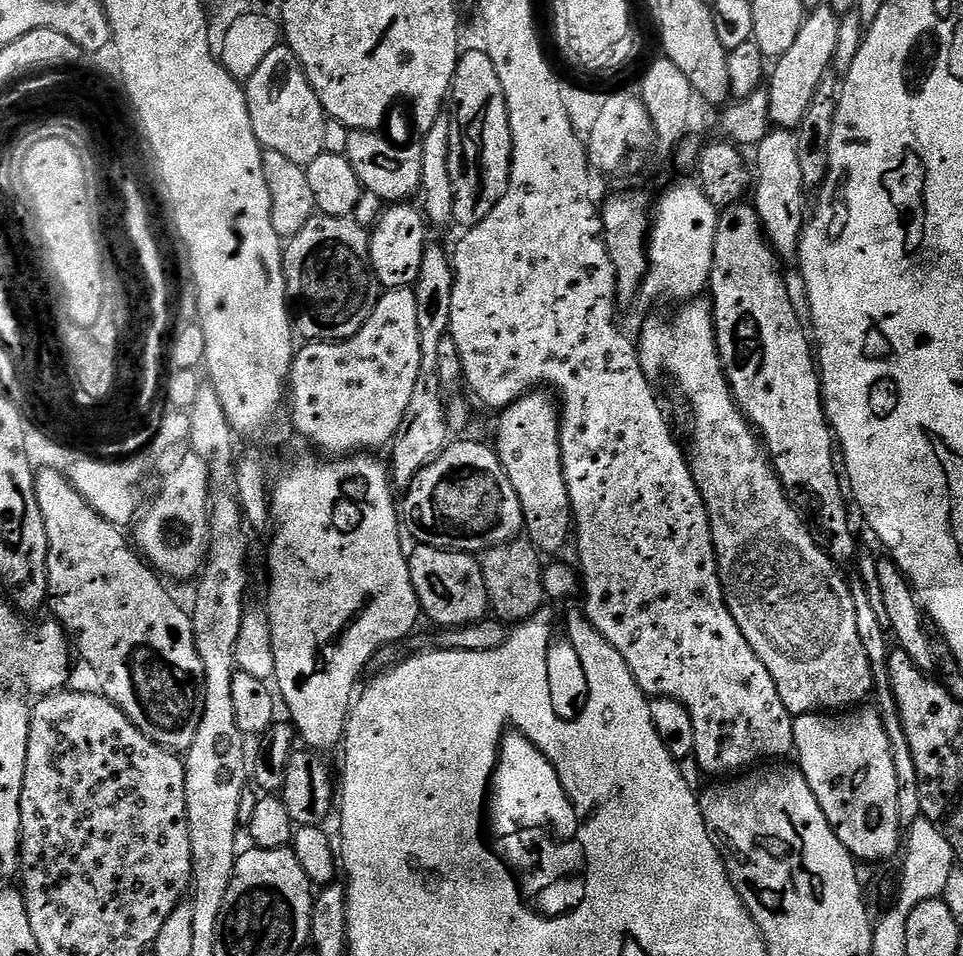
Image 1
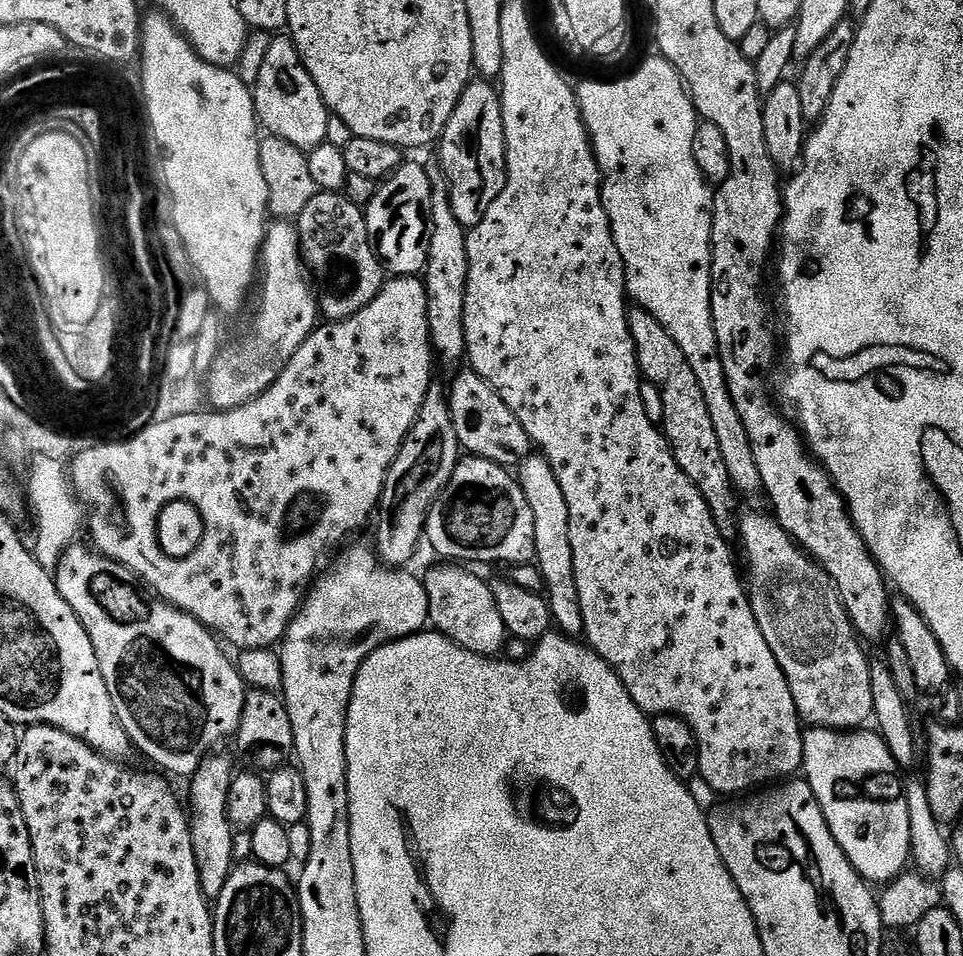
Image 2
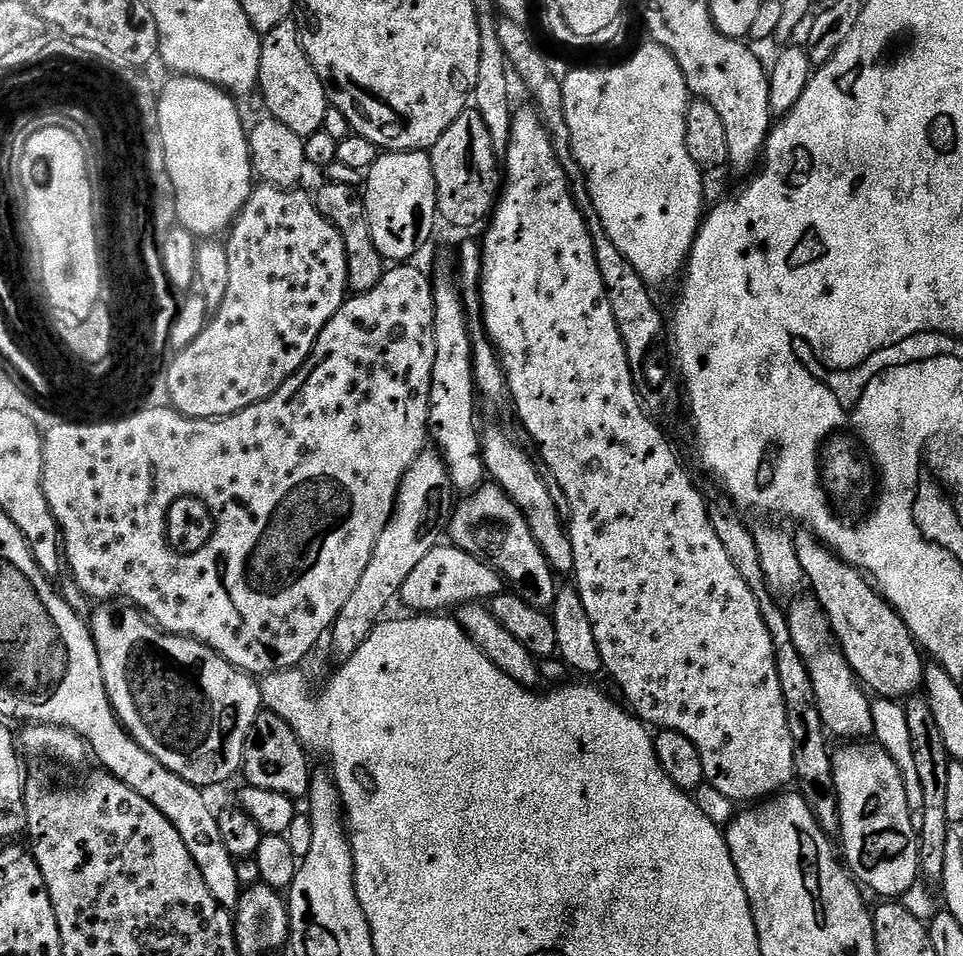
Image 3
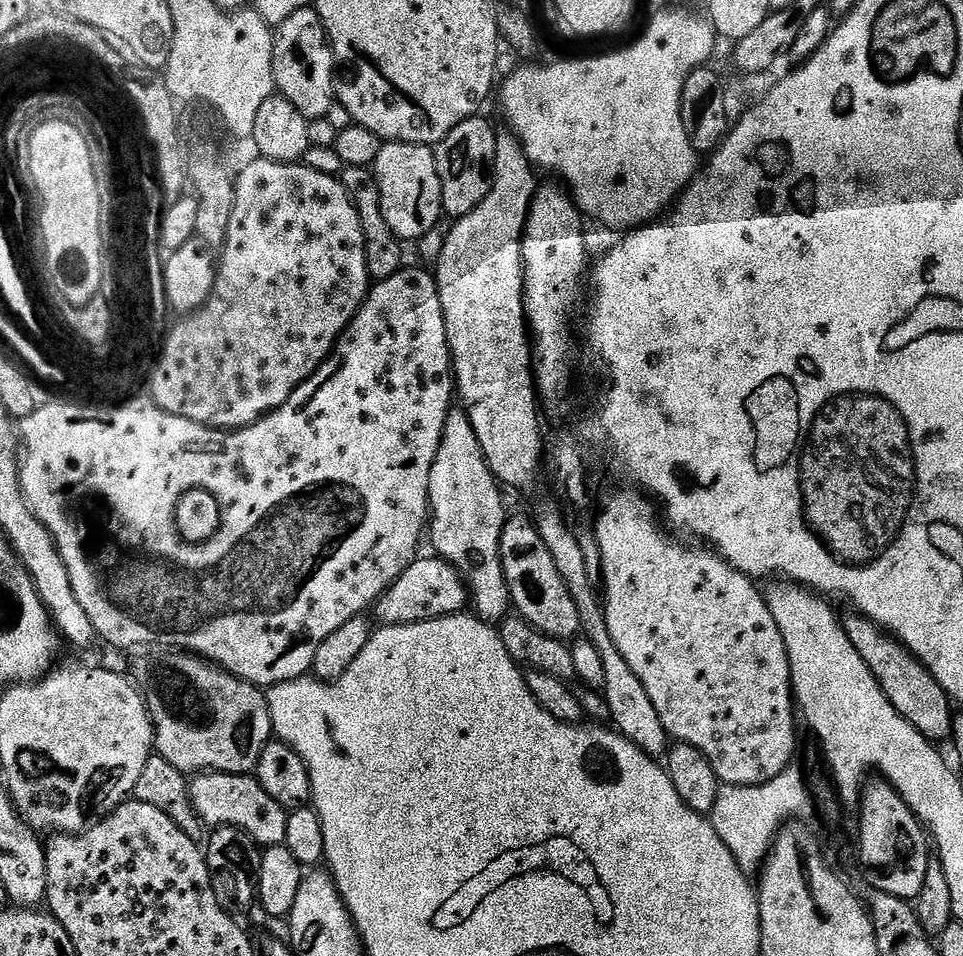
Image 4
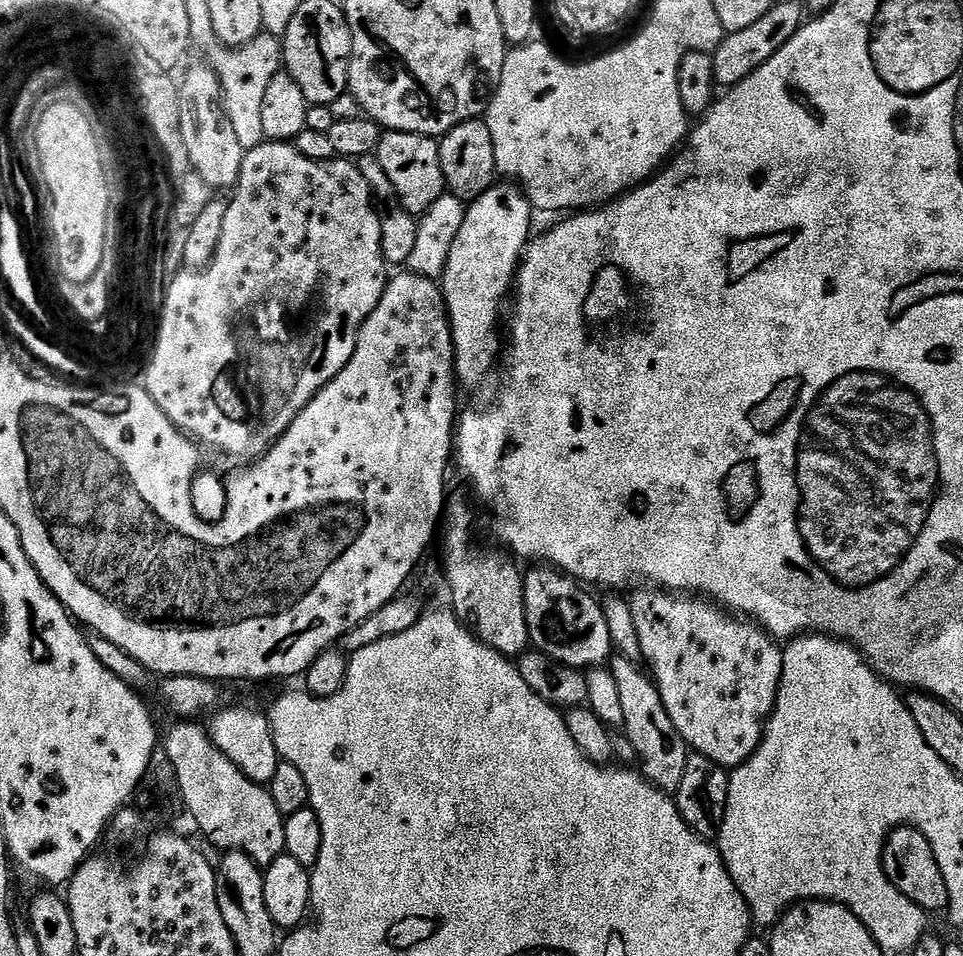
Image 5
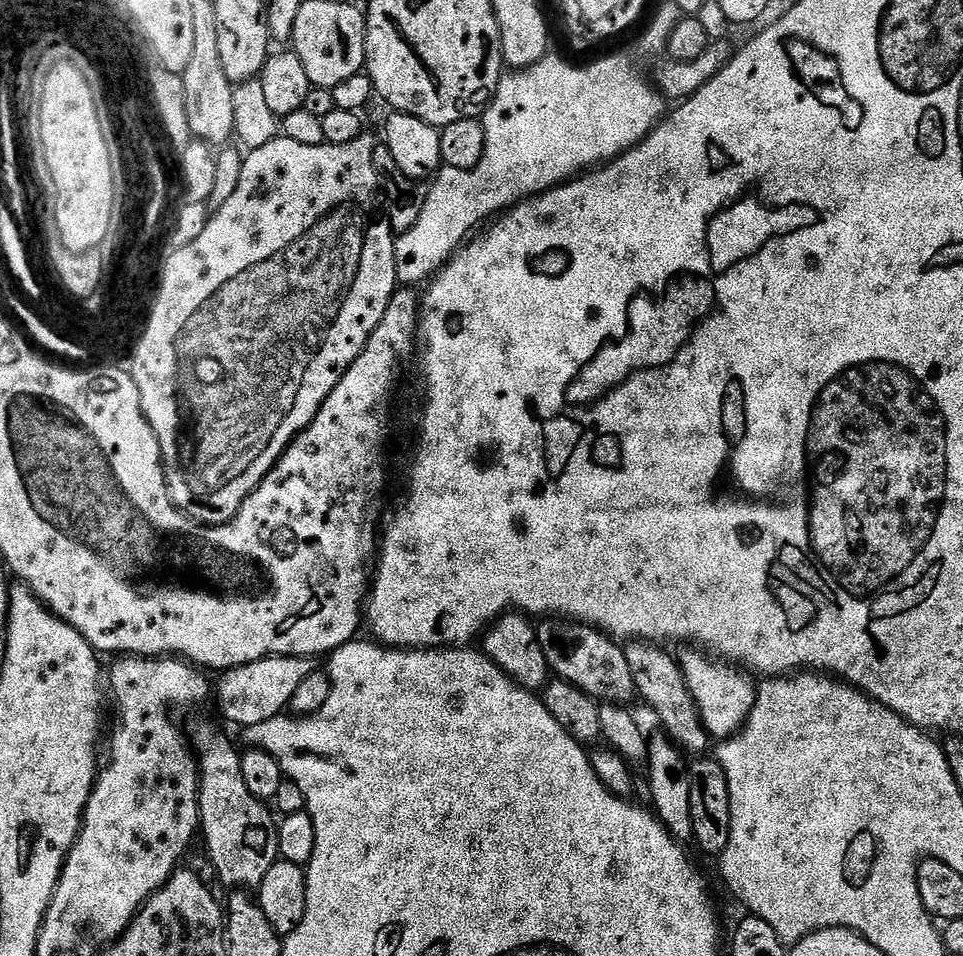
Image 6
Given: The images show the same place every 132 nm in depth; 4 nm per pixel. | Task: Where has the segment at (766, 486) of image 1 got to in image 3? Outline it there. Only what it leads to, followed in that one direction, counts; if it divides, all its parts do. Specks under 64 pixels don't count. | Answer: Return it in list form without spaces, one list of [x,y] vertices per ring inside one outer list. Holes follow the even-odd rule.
[[[808,594],[801,600],[795,600],[786,608],[790,638],[794,638],[794,646],[806,662],[810,682],[814,682],[814,698],[818,698],[818,714],[822,714],[825,729],[833,737],[841,736],[841,741],[844,742],[867,741],[876,730],[872,717],[873,701],[869,693],[858,683],[840,651],[833,637],[828,615],[822,610],[820,603]]]

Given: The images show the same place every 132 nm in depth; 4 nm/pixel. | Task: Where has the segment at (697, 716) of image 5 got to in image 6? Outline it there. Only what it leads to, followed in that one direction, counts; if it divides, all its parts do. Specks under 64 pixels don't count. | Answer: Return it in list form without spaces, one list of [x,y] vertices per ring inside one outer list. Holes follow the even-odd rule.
[[[684,651],[688,652],[679,653],[678,656],[680,669],[709,737],[716,739],[717,736],[717,741],[723,742],[735,736],[748,721],[748,715],[756,701],[757,681],[743,667],[713,658],[707,651]]]

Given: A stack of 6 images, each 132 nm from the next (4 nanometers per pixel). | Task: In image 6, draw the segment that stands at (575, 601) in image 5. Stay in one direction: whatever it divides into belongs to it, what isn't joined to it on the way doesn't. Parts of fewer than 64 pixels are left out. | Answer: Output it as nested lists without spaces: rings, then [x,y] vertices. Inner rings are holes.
[[[544,618],[539,621],[536,628],[538,642],[542,642],[542,650],[546,654],[546,662],[549,669],[559,679],[569,680],[574,686],[578,686],[585,694],[597,702],[605,704],[631,705],[637,699],[634,677],[630,675],[630,665],[626,663],[626,654],[623,647],[613,637],[603,633],[591,624],[579,622],[565,622],[560,618]]]

